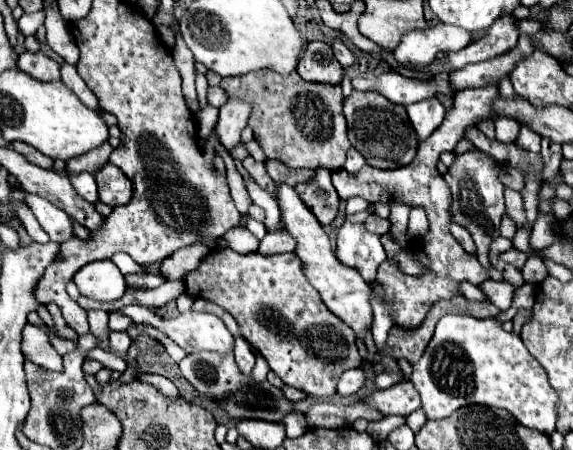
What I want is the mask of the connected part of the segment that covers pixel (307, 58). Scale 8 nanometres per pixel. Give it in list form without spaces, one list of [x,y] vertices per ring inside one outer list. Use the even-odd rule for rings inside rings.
[[[309,42],[297,64],[297,72],[307,82],[339,84],[343,78],[343,66],[337,62],[327,42]]]

